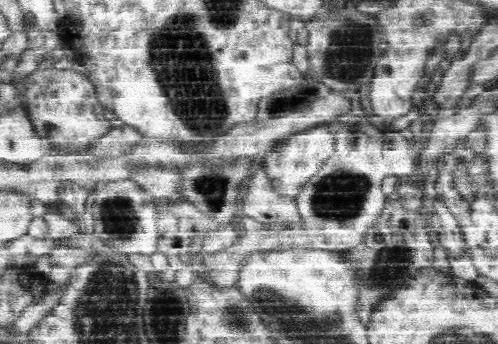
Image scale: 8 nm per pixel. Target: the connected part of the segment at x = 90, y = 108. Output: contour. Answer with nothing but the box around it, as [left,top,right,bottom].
[28,68,112,152]

